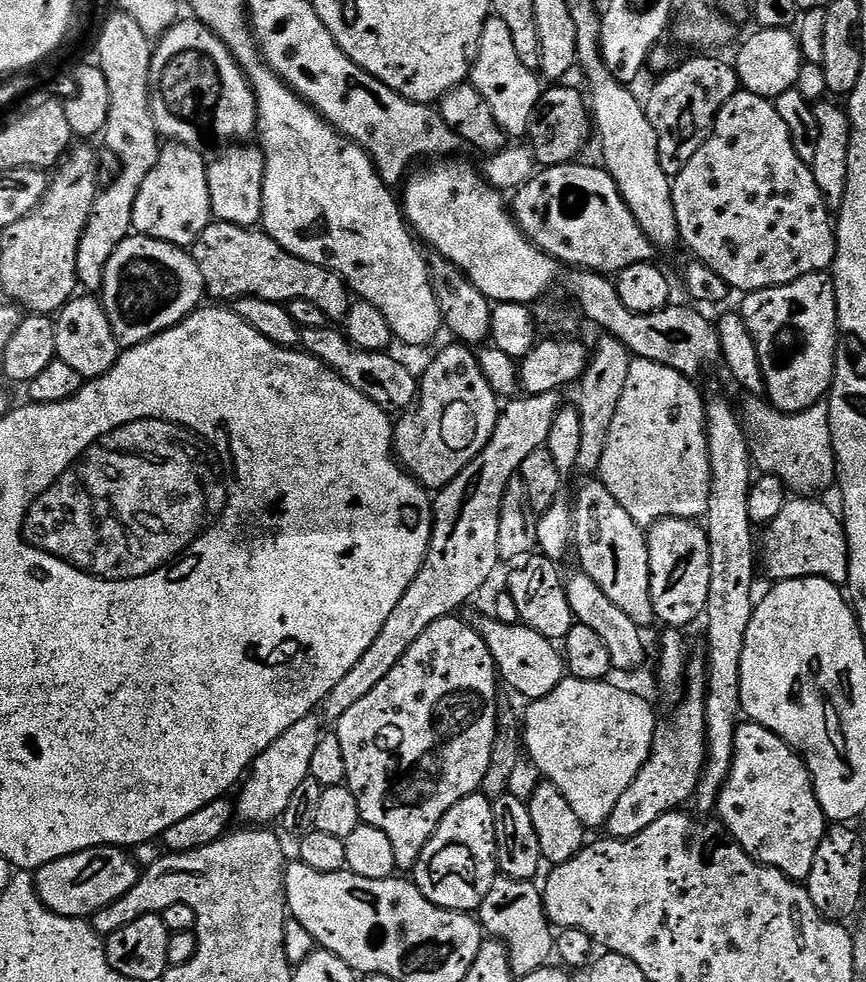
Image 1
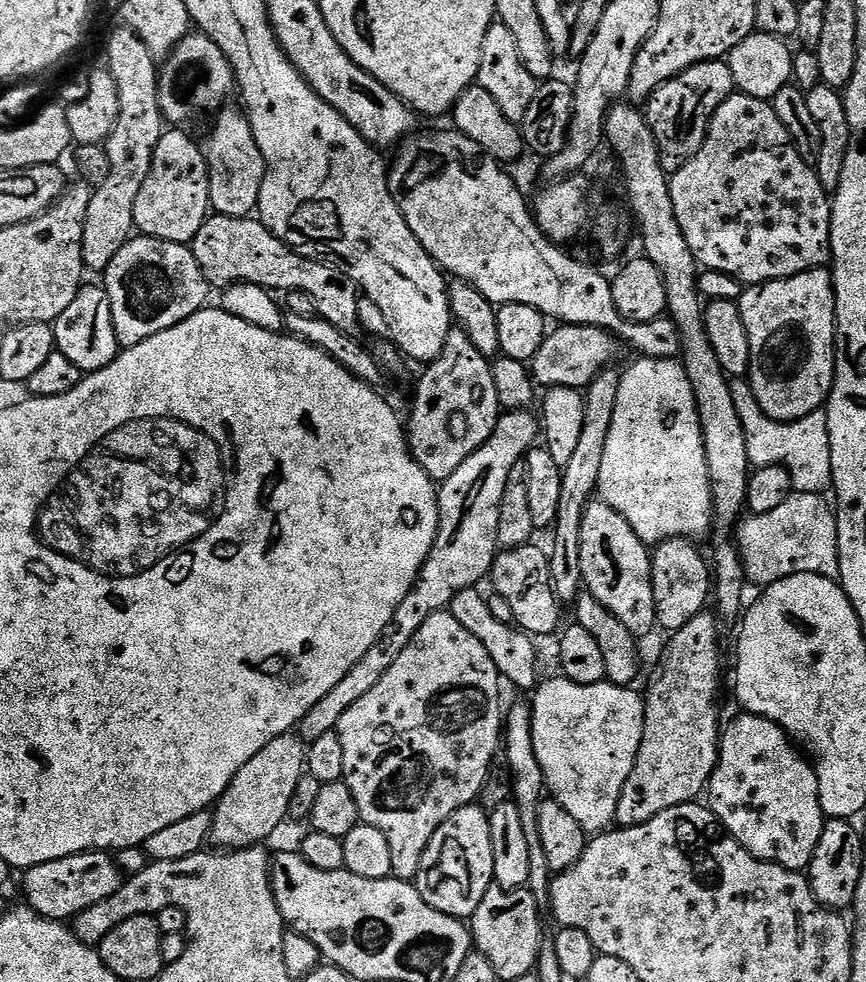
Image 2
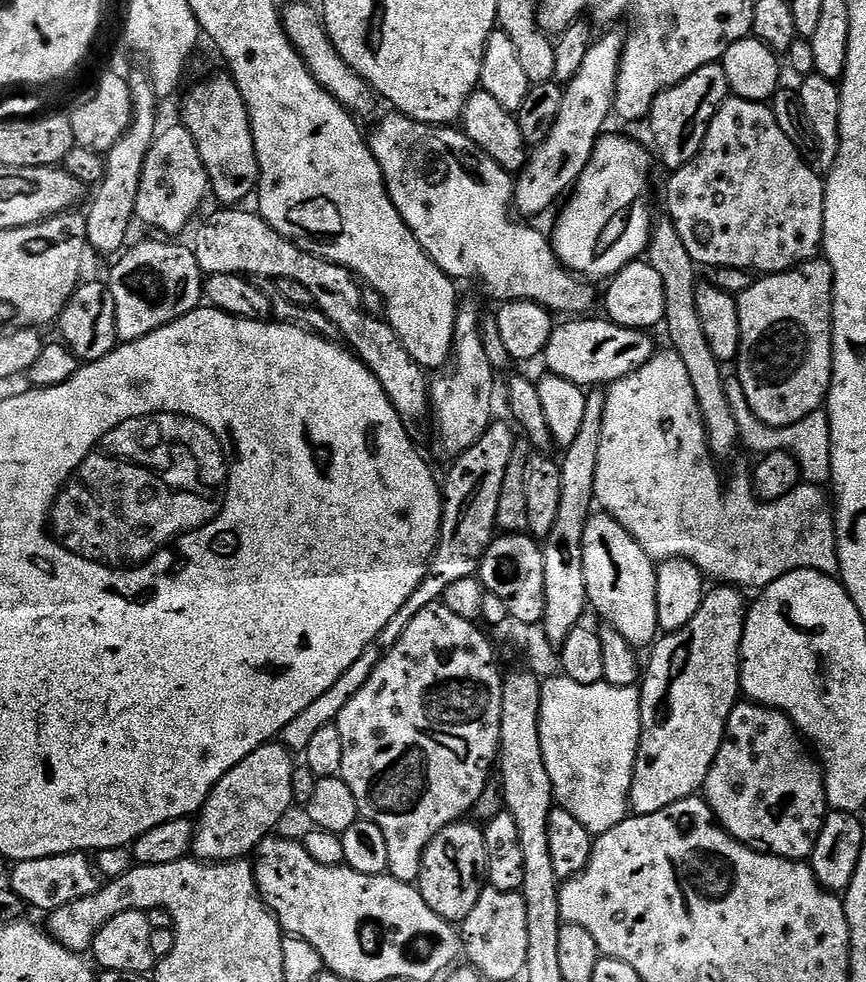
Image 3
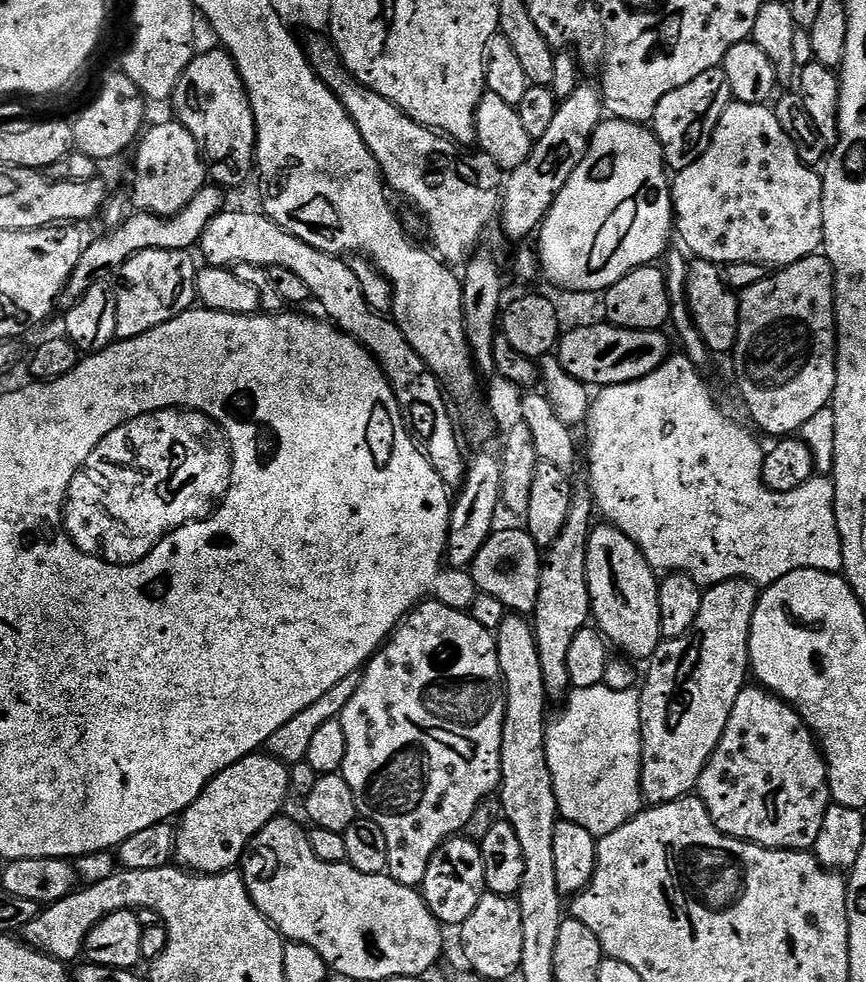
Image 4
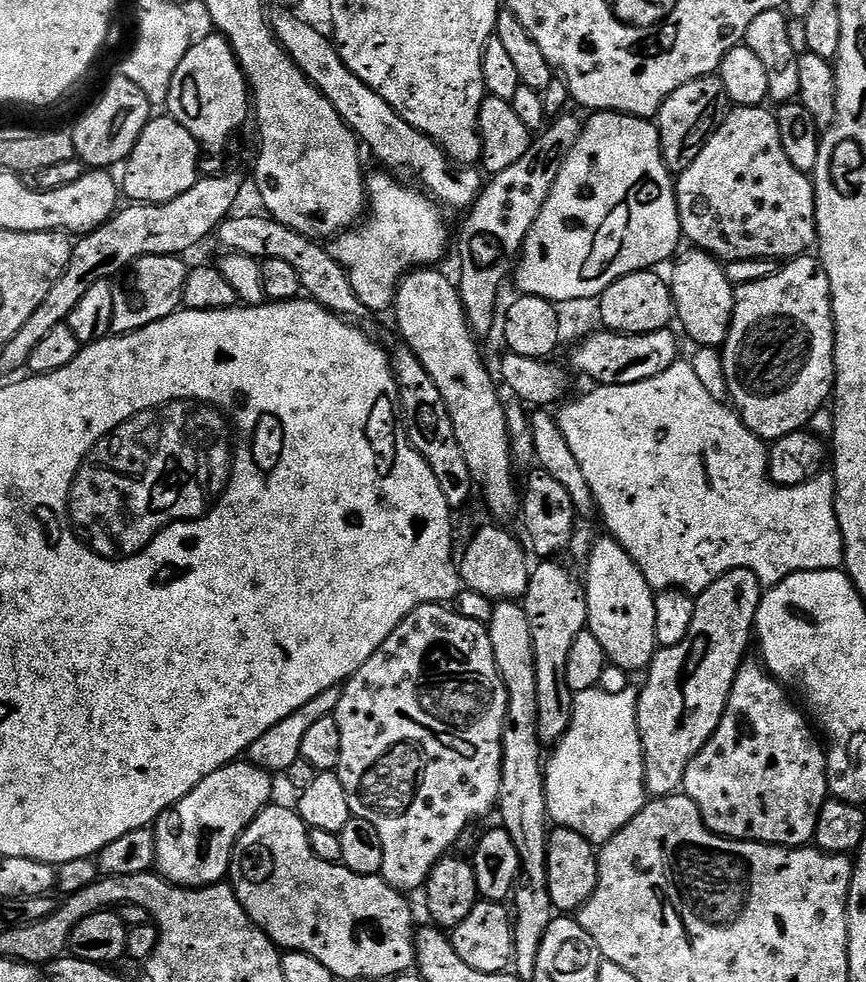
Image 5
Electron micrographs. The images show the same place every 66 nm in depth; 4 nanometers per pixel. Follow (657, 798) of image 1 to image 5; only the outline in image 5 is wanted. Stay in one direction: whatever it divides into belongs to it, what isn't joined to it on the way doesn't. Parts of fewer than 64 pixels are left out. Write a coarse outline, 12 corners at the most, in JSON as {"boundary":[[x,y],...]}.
{"boundary":[[730,570],[638,692],[649,797],[681,791],[749,655],[762,585]]}

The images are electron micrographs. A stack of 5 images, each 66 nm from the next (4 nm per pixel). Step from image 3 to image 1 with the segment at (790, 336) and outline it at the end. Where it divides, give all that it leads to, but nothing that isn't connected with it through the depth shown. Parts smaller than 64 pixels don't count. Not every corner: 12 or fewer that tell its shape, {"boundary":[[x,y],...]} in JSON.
{"boundary":[[833,281],[749,292],[738,309],[767,399],[821,403],[836,371]]}

